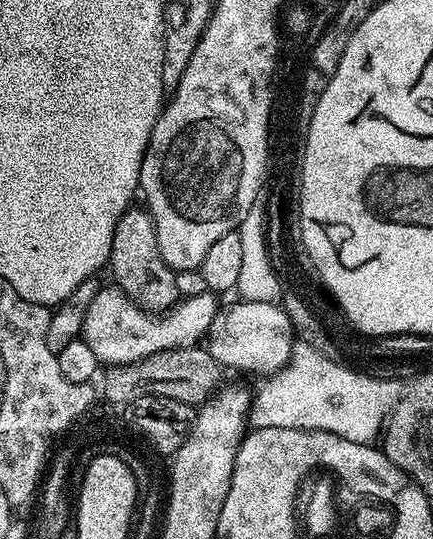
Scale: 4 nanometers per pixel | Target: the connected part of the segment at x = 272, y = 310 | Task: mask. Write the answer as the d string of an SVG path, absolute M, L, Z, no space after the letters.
M236 300L224 311L217 309L206 335L206 348L210 356L225 371L241 370L244 374L277 374L284 358L288 358L293 342L292 324L281 307L274 302Z

